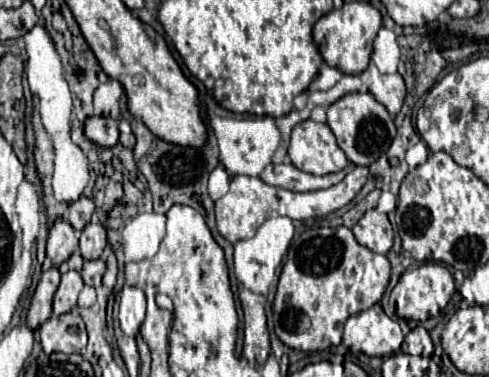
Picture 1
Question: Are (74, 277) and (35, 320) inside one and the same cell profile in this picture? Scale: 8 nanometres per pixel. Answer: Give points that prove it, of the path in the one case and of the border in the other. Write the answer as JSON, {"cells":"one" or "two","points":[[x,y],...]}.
{"cells":"two","points":[[53,314],[53,298],[56,294],[57,288],[59,287],[61,281],[62,270]]}

